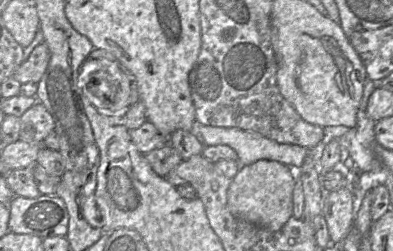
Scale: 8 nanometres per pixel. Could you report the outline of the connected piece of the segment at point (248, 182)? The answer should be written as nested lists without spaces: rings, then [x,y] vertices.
[[[258,160],[241,166],[231,179],[227,192],[229,211],[236,217],[270,231],[281,229],[293,213],[293,189],[296,172],[278,161]]]

